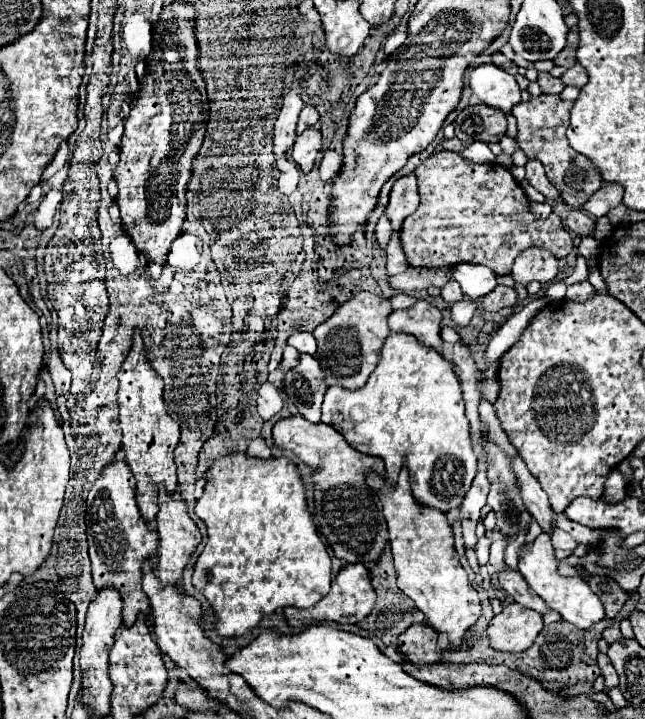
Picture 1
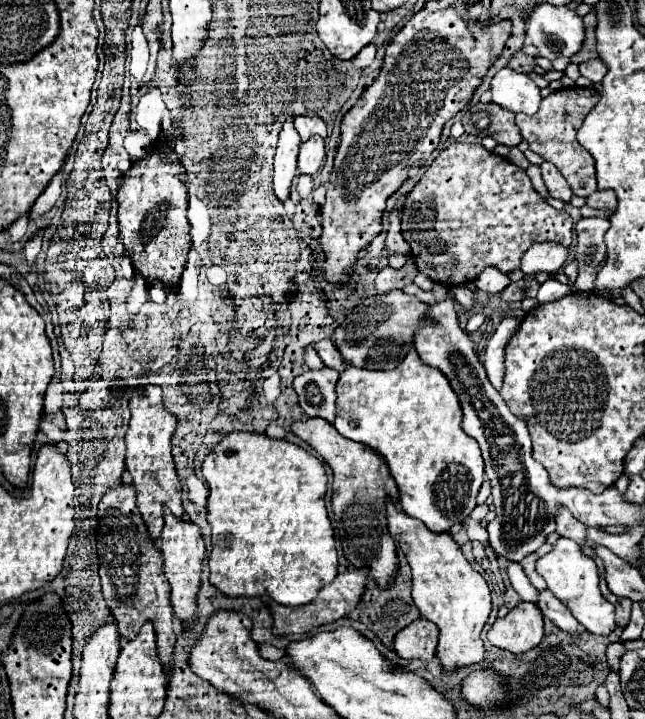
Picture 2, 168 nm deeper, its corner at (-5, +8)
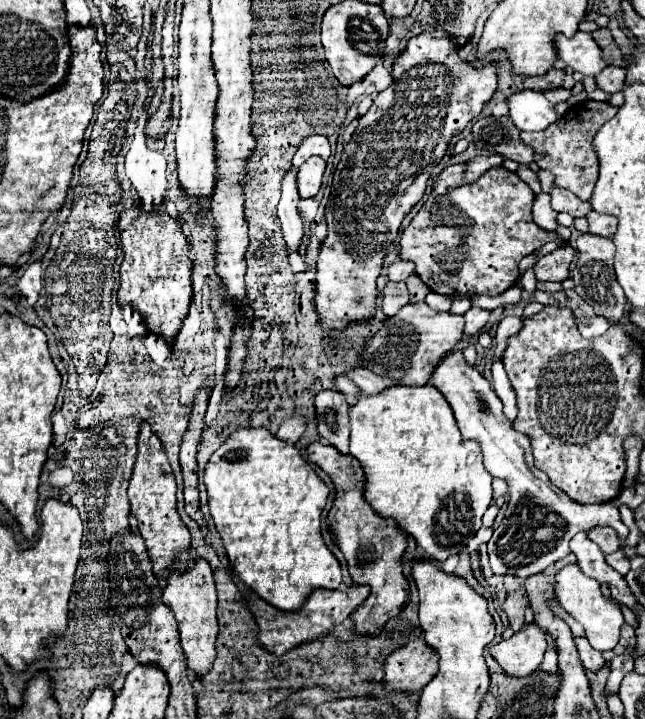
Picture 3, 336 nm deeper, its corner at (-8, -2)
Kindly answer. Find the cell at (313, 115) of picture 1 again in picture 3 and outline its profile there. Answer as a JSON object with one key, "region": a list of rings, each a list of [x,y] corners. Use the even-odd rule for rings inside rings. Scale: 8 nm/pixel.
{"region":[[[309,136],[309,138],[305,138],[305,142],[299,146],[297,154],[293,156],[293,168],[299,168],[311,156],[321,156],[323,160],[327,160],[329,154],[331,154],[329,140],[325,136]]]}

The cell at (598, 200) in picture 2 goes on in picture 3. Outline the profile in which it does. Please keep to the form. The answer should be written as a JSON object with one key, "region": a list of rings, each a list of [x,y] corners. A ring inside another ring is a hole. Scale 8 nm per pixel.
{"region":[[[589,212],[587,220],[589,220],[589,234],[603,236],[603,238],[613,238],[613,234],[617,230],[617,218],[615,216]]]}

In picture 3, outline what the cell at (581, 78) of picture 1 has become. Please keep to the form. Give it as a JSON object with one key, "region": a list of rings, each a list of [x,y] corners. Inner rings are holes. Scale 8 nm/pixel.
{"region":[[[607,66],[599,76],[597,76],[597,84],[601,90],[605,92],[619,92],[623,88],[623,80],[625,80],[625,68],[619,66]]]}

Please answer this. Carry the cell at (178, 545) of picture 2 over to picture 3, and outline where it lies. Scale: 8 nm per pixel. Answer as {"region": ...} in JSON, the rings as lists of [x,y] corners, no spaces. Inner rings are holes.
{"region":[[[201,558],[185,574],[171,572],[167,586],[163,590],[163,604],[171,606],[175,620],[179,624],[179,638],[181,638],[181,648],[187,656],[187,666],[195,672],[197,678],[201,678],[211,670],[211,664],[215,660],[215,638],[219,632],[217,614],[215,614],[217,592],[215,592],[211,566]]]}

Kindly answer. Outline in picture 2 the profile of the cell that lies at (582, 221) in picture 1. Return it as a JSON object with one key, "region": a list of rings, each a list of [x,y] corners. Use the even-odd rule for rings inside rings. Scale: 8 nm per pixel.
{"region":[[[580,218],[576,224],[576,236],[578,236],[578,246],[576,246],[576,258],[580,266],[580,274],[574,282],[576,290],[580,292],[592,292],[594,278],[598,272],[598,262],[606,258],[606,246],[602,236],[610,228],[610,222],[606,218]]]}

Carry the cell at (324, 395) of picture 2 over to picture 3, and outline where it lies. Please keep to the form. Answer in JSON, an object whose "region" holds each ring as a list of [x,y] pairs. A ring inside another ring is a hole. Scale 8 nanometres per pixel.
{"region":[[[323,390],[315,398],[317,430],[341,454],[349,454],[349,404],[345,394]]]}

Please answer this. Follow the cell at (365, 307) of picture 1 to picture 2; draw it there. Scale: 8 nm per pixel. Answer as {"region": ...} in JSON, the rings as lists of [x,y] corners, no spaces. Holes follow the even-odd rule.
{"region":[[[402,290],[368,296],[334,330],[332,342],[340,350],[342,358],[352,366],[368,370],[392,370],[408,354],[410,346],[404,344],[412,342],[412,336],[418,328],[418,320],[424,316],[424,312],[426,304],[414,296],[404,294]]]}

